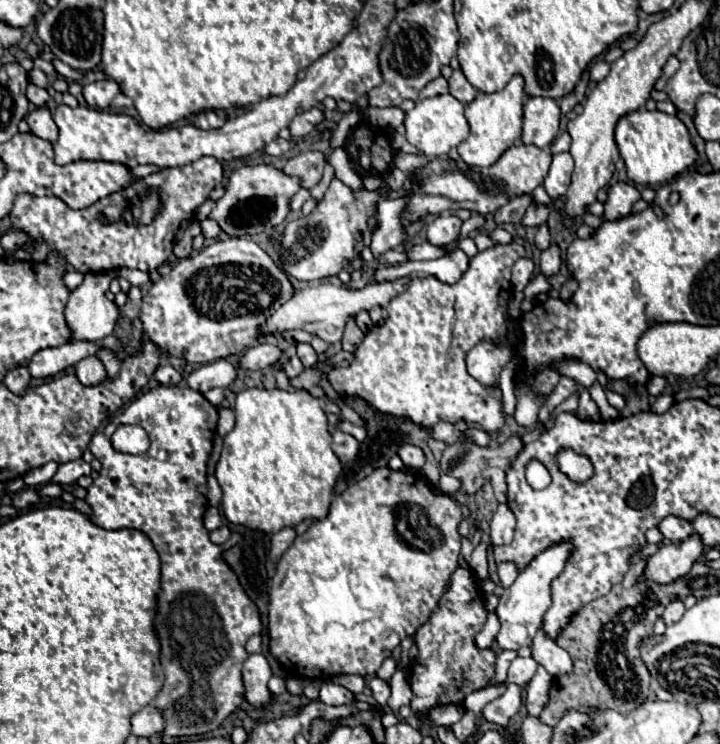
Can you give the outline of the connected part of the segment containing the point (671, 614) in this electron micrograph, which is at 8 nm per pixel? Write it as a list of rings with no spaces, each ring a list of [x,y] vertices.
[[[672,601],[672,603],[666,607],[662,619],[664,619],[666,625],[674,625],[674,623],[678,623],[678,621],[682,619],[684,611],[686,611],[686,607],[684,607],[682,601]]]

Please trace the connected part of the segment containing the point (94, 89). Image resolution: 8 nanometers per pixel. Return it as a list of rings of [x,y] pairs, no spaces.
[[[94,81],[94,83],[84,85],[82,95],[90,107],[106,109],[118,91],[120,87],[114,81]]]

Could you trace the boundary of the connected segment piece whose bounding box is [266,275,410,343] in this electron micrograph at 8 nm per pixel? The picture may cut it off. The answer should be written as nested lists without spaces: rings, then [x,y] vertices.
[[[398,277],[394,281],[382,281],[382,283],[370,283],[362,289],[346,289],[346,287],[334,287],[330,283],[322,283],[322,285],[316,285],[316,287],[308,287],[308,289],[302,289],[302,291],[296,291],[296,295],[292,297],[292,301],[288,301],[286,305],[282,305],[266,323],[266,329],[268,331],[286,331],[286,329],[304,329],[308,333],[314,333],[318,335],[320,339],[328,341],[328,343],[336,343],[342,339],[344,335],[344,327],[348,323],[350,317],[356,317],[362,309],[364,311],[370,311],[374,307],[388,307],[388,303],[396,297],[396,295],[402,295],[410,285],[410,277]]]

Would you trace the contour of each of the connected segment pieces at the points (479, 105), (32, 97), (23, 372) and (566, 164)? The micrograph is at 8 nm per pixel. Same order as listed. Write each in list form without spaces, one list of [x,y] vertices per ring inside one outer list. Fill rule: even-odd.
[[[520,75],[512,77],[512,81],[498,93],[478,93],[476,99],[466,105],[466,117],[470,123],[470,135],[466,141],[458,145],[458,153],[464,163],[474,167],[490,167],[498,161],[498,157],[512,147],[522,135],[522,99],[524,99],[524,81]]]
[[[34,83],[28,85],[26,97],[28,97],[28,101],[30,101],[32,105],[36,105],[36,107],[44,107],[44,105],[48,105],[48,101],[50,101],[46,89],[40,89],[40,87],[36,87]]]
[[[18,367],[18,369],[12,369],[12,371],[8,371],[8,375],[6,375],[6,379],[4,379],[4,385],[12,391],[12,393],[16,393],[16,395],[24,395],[26,393],[26,389],[28,389],[28,385],[30,385],[30,373],[28,373],[28,369],[26,367]]]
[[[570,153],[554,155],[548,177],[544,179],[544,189],[552,201],[556,201],[558,197],[562,197],[566,193],[570,179],[572,179],[572,171],[574,171],[574,161],[572,161]]]

